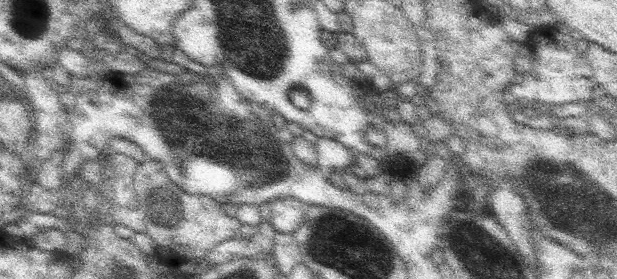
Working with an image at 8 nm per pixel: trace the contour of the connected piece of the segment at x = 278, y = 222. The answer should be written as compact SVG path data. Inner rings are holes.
M282 198L274 200L272 204L266 206L266 212L270 214L272 228L280 234L294 234L306 214L310 204L298 202L296 198Z

